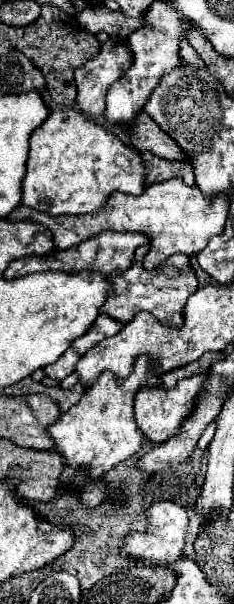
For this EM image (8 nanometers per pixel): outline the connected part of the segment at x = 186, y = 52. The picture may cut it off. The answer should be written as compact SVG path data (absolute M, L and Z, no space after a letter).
M185 38L179 40L179 56L181 56L185 62L197 66L197 68L203 68L203 66L205 66L205 64L201 62L201 58L197 58L197 52L193 50L193 46L189 46L189 42L187 42Z

